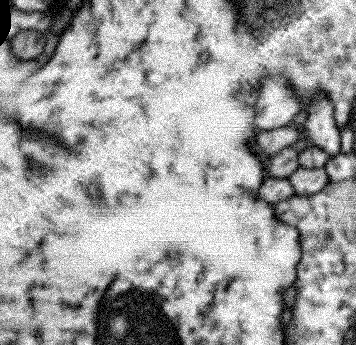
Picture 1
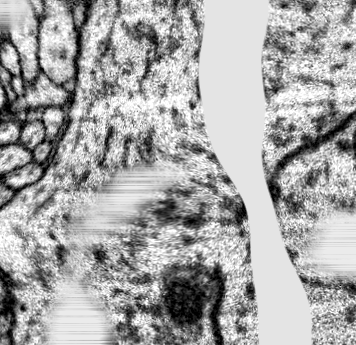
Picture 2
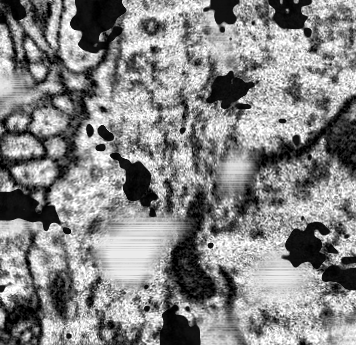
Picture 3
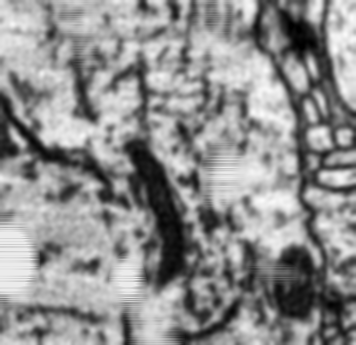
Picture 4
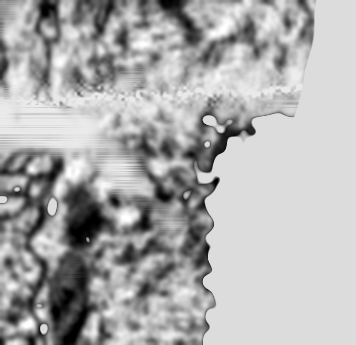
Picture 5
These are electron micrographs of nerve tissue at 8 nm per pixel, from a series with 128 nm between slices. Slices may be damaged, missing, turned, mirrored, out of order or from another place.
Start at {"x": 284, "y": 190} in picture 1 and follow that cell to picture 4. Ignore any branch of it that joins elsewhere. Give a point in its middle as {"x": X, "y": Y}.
{"x": 337, "y": 179}

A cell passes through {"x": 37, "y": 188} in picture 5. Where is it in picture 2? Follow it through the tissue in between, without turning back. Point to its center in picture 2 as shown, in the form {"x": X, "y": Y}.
{"x": 43, "y": 150}

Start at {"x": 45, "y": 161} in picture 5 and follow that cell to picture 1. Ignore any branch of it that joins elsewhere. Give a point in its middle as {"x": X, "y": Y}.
{"x": 313, "y": 159}

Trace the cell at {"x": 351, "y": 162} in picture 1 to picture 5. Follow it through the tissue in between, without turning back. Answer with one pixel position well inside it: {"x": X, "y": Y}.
{"x": 19, "y": 160}

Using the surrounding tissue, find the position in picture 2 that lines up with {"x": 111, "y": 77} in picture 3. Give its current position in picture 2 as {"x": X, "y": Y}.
{"x": 82, "y": 74}

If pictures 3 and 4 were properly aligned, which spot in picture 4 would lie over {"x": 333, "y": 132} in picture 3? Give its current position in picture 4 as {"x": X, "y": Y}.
{"x": 20, "y": 135}

